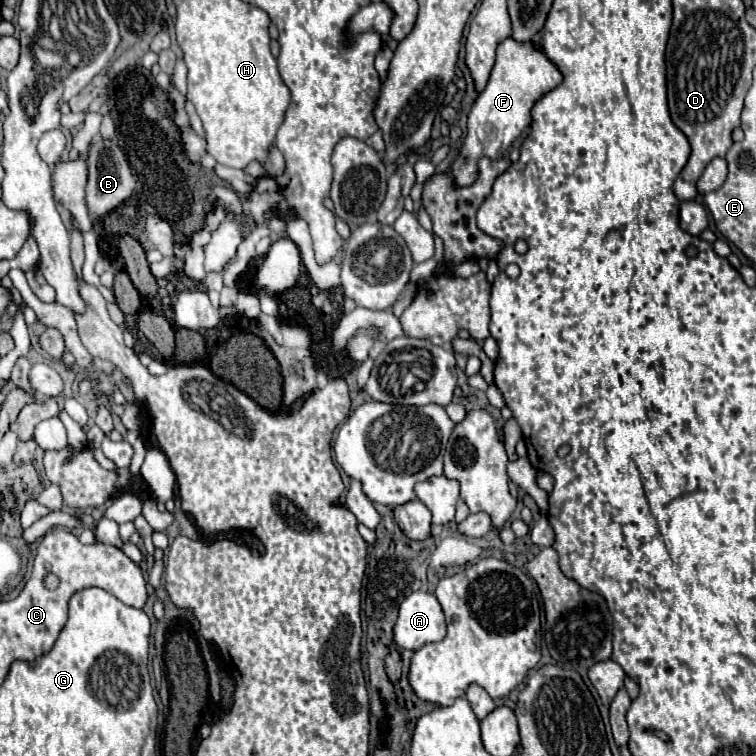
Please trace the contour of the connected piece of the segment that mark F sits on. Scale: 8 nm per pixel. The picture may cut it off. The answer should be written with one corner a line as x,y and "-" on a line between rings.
512,37
500,41
496,49
496,65
492,69
490,81
470,109
468,135
464,139
464,147
460,149
460,155
450,165
450,171
458,187
474,183
476,163
480,157
500,159
508,151
512,141
518,139
522,131
528,127
528,123
532,121
530,109
536,103
536,99
540,99
540,95
560,85
562,79
564,75
546,57
544,49
534,41
516,41

